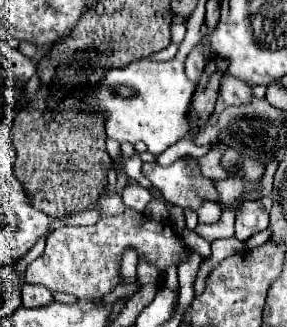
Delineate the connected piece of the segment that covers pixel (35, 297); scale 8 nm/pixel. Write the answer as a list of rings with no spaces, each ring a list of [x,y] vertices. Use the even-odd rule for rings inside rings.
[[[25,284],[21,288],[21,304],[25,308],[39,308],[39,306],[47,306],[51,302],[53,302],[53,294],[47,288],[33,286],[33,284]]]

